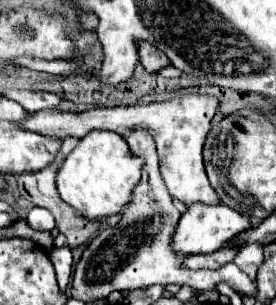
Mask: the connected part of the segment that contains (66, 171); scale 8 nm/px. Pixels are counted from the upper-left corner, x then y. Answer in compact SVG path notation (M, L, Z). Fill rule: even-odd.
M93 131L85 135L57 169L57 189L61 199L87 219L117 215L119 209L129 203L129 193L139 183L139 179L141 159L129 151L121 135L111 131Z

